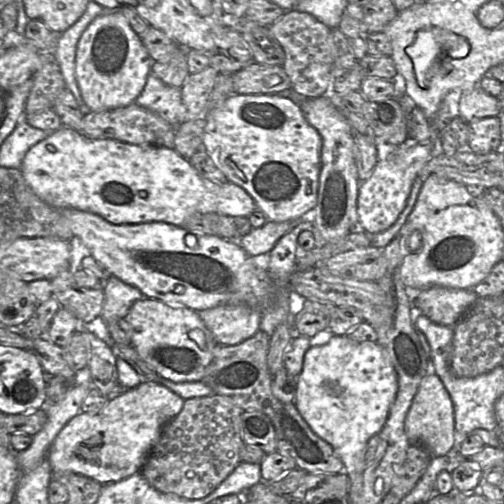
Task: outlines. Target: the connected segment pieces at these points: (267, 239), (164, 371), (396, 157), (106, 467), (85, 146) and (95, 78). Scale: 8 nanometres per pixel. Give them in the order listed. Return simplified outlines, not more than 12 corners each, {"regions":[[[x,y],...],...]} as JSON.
{"regions":[[[315,208],[283,222],[268,220],[239,240],[250,256],[270,252],[301,222],[314,225]],[[157,298],[125,317],[159,376],[203,379],[218,343],[197,311]],[[408,139],[379,160],[357,198],[363,231],[389,228],[431,159]],[[144,381],[79,413],[49,449],[52,479],[141,472],[184,401]],[[62,126],[20,171],[55,208],[113,224],[248,217],[174,148]],[[119,11],[80,36],[75,74],[98,112],[135,102],[152,59]]]}

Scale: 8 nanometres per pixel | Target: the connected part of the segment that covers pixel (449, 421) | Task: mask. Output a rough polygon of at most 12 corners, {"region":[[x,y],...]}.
{"region":[[436,373],[405,419],[410,443],[432,457],[456,444],[453,401]]}

